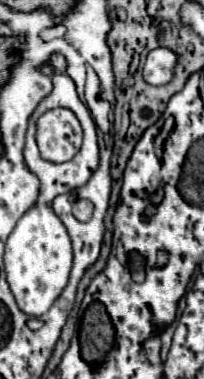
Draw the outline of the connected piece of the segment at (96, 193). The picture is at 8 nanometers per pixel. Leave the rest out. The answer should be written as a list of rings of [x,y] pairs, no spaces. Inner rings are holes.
[[[97,168],[93,172],[93,176],[89,178],[89,182],[83,188],[77,190],[77,196],[91,200],[93,206],[95,206],[95,200],[99,200],[99,198],[109,200],[109,192],[111,192],[111,174],[109,174],[109,168]]]

